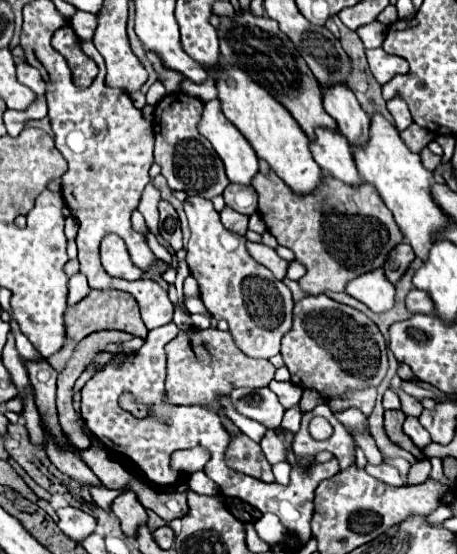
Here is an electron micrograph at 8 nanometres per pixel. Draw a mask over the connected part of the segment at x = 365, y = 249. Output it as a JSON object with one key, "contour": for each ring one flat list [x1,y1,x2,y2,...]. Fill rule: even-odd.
{"contour":[[271,171,269,175,257,173,251,185,259,195,259,215,265,221,267,231,279,245,289,247,295,253,295,259,307,269,307,273,299,279,299,287,307,295,345,291,347,281,383,267,389,251,403,241,391,211,369,183,351,187,339,179,327,177,315,193,295,195],[347,217,353,219,353,227,337,227,339,223,343,225,343,219]]}

